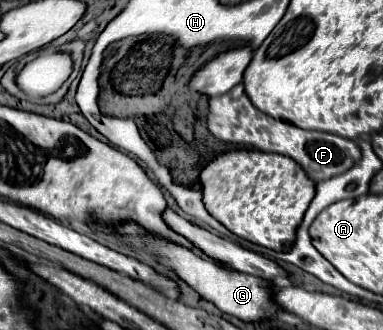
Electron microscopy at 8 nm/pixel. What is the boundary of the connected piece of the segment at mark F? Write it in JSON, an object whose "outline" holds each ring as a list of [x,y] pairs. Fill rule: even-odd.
{"outline":[[[235,85],[225,95],[209,99],[209,115],[207,115],[207,127],[213,137],[225,143],[237,143],[237,145],[251,145],[261,151],[271,151],[279,155],[287,155],[295,159],[303,167],[303,171],[313,181],[323,181],[335,175],[341,175],[349,167],[353,167],[361,159],[361,149],[355,141],[333,135],[333,133],[321,133],[321,131],[305,131],[291,123],[273,119],[259,109],[253,107],[249,97],[243,91],[243,85]]]}

